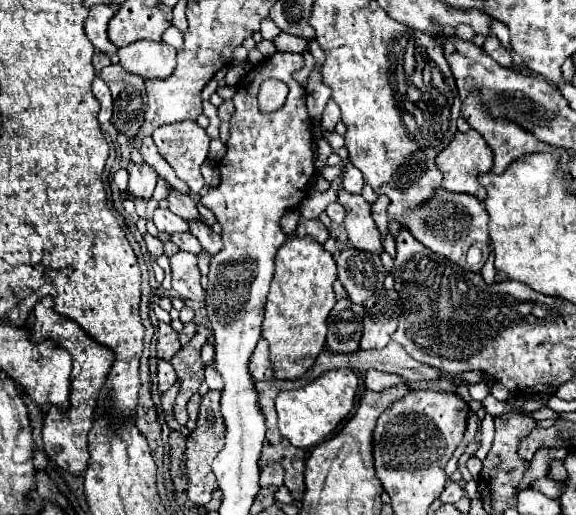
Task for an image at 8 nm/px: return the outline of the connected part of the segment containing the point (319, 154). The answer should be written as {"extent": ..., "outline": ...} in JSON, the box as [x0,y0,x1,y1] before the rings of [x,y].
{"extent":[314,139,332,169],"outline":[[[320,139],[316,143],[316,161],[314,161],[316,169],[324,169],[326,167],[326,159],[328,159],[330,153],[332,153],[332,147],[324,139]]]}

